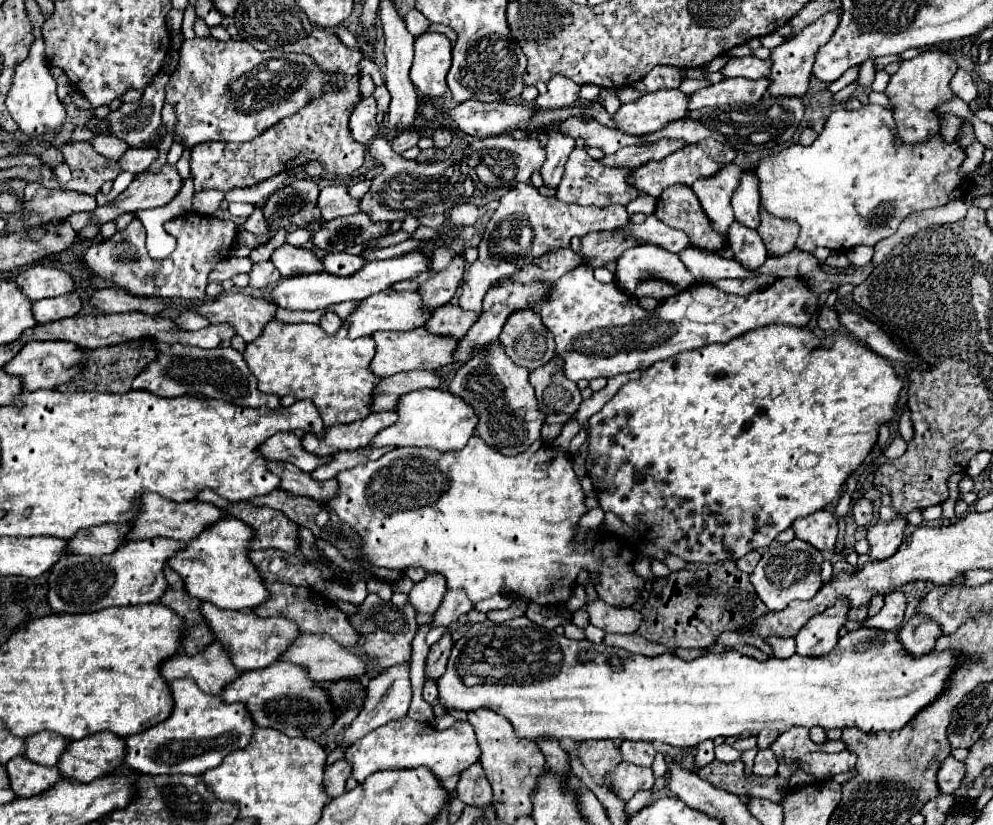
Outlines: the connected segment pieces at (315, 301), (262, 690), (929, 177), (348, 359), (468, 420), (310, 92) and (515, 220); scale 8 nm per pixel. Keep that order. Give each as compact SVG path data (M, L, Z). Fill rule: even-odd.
M411 251L407 255L395 257L395 259L385 259L385 261L369 261L365 263L363 271L357 271L351 277L337 277L331 273L313 273L313 275L299 275L299 277L289 277L273 287L269 291L269 299L283 309L289 311L315 311L315 309L327 309L335 303L343 301L361 301L367 295L379 293L387 287L391 287L397 281L405 279L415 279L419 273L427 271L427 257L421 251Z
M275 661L263 669L241 673L235 681L223 687L221 699L225 703L243 703L255 725L283 731L289 737L317 739L329 729L329 725L333 725L335 719L333 707L323 687L307 679L305 667L287 661Z
M865 105L863 111L845 111L845 109L839 109L839 111L833 111L823 127L823 131L819 133L819 137L809 145L801 145L801 143L793 143L789 147L785 147L783 151L777 151L777 153L771 153L767 157L763 157L753 173L755 177L759 179L759 193L761 193L761 207L765 211L769 211L771 215L775 217L781 217L781 219L789 219L789 221L795 221L797 225L801 225L801 231L799 231L799 237L797 237L797 249L801 251L815 251L817 247L825 247L825 249L831 249L831 251L849 251L851 247L857 247L857 245L875 245L879 243L881 239L885 237L891 237L897 227L903 223L903 219L907 215L911 215L913 211L923 211L923 209L933 209L933 207L941 207L945 205L947 201L951 199L959 199L959 197L965 197L967 191L969 191L969 179L965 177L959 177L957 169L959 165L963 163L965 159L965 151L957 145L957 143L943 143L939 135L935 135L935 139L927 141L927 143L919 143L915 147L907 147L903 145L901 141L897 143L897 135L895 135L895 121L893 121L893 115L887 107L881 107L881 105Z
M269 321L259 339L247 343L243 359L251 373L259 379L261 393L309 399L315 403L325 427L333 427L339 423L353 423L369 415L367 399L371 399L371 387L379 381L379 377L369 371L373 355L373 339L349 339L345 325L337 331L337 335L327 335L319 325L311 323L285 325Z
M421 389L421 391L401 395L395 413L399 415L397 423L379 431L369 443L371 449L385 447L385 445L389 447L407 447L407 445L429 447L435 451L463 449L477 425L475 411L471 411L471 407L467 407L467 403L463 403L459 397L443 389Z
M213 37L185 39L181 45L179 65L165 87L165 103L171 105L177 115L173 141L183 143L183 147L193 147L203 141L251 141L279 119L303 109L311 99L315 99L315 95L321 97L327 91L341 89L343 83L343 73L323 71L307 53L285 53L283 49L261 53L247 41L223 43Z
M517 183L501 197L497 211L487 223L487 229L479 243L479 257L469 267L467 279L463 281L459 291L457 305L463 311L481 313L481 301L497 279L515 275L519 269L523 269L525 265L531 265L537 257L547 253L551 247L567 247L573 237L583 237L595 231L611 231L615 227L621 227L627 221L629 221L629 215L625 207L599 209L599 207L559 203L559 199L541 195L529 183Z

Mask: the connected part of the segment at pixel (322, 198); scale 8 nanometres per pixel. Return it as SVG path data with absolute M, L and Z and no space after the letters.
M329 185L325 189L321 189L319 199L317 199L317 209L321 211L321 217L325 221L331 221L335 217L345 217L345 215L353 215L357 213L355 207L359 207L359 199L351 199L347 195L345 187L337 187L337 185Z

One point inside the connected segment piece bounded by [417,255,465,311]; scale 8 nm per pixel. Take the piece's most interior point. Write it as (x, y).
(435, 290)

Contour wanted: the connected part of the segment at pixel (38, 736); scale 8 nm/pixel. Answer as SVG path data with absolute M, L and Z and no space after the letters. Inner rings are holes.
M41 731L25 739L25 757L33 763L53 767L67 747L67 739L51 731Z

